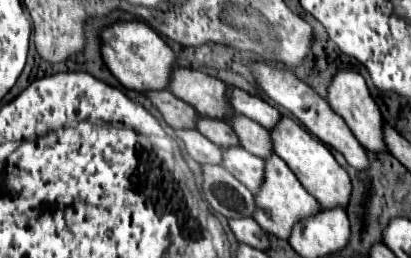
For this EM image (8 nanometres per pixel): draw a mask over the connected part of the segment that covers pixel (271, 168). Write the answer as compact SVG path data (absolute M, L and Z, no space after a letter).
M269 155L265 159L265 173L263 173L263 183L259 187L259 191L253 195L255 197L255 211L253 211L253 219L269 233L287 239L291 233L291 227L295 221L309 217L317 211L321 211L321 205L303 189L303 185L299 183L299 179L295 177L295 173L287 167L287 163L277 157L277 155Z

